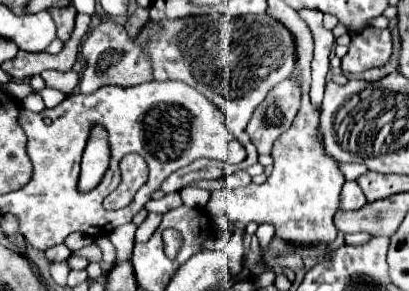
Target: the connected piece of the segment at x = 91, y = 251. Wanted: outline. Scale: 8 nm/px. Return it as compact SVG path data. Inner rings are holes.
M89 244L89 246L73 252L73 254L75 254L75 256L83 256L83 258L87 258L89 262L101 262L101 250L97 248L97 244Z

